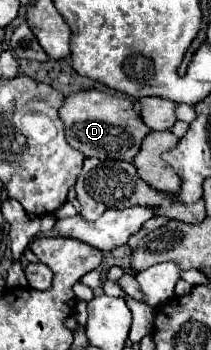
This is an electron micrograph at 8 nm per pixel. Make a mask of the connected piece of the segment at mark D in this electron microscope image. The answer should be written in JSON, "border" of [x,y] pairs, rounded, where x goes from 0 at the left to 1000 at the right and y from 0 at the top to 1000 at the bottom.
{"border":[[[403,257],[327,269],[280,314],[280,331],[308,349],[318,406],[346,423],[384,429],[403,446],[450,446],[479,457],[630,463],[678,406],[678,389],[716,383],[697,360],[678,360],[678,343],[659,337],[630,286],[488,257]]]}

